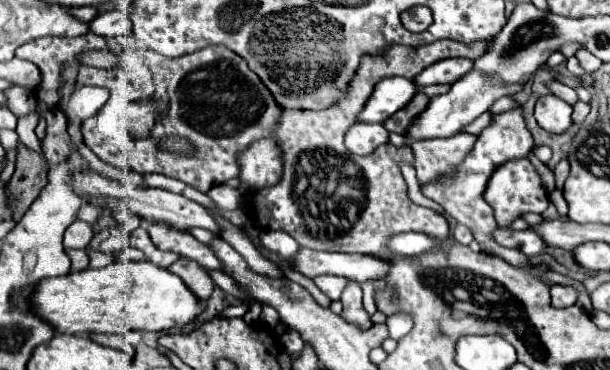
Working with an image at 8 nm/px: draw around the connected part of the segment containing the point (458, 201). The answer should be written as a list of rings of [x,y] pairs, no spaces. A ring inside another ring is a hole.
[[[517,106],[513,110],[507,110],[507,112],[501,112],[501,114],[493,116],[491,124],[477,136],[477,144],[473,144],[473,150],[465,156],[465,162],[461,166],[457,166],[457,174],[453,174],[453,178],[441,178],[441,182],[429,182],[429,186],[421,188],[421,192],[429,200],[437,202],[451,218],[455,218],[459,224],[465,224],[473,232],[473,236],[479,240],[481,250],[485,254],[499,256],[499,258],[511,262],[513,266],[531,266],[531,264],[529,264],[527,256],[521,254],[519,250],[507,250],[491,238],[491,232],[497,226],[495,226],[491,206],[483,200],[483,190],[487,186],[487,180],[489,180],[491,172],[497,166],[501,166],[507,160],[527,156],[531,148],[533,148],[533,136],[525,126],[523,108]]]

